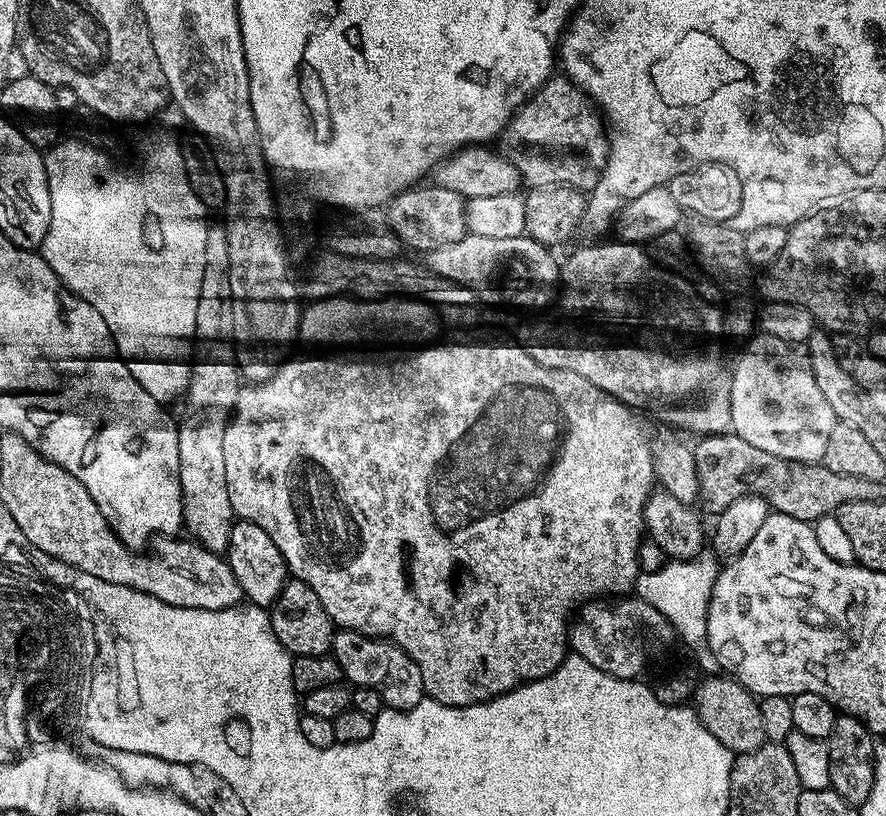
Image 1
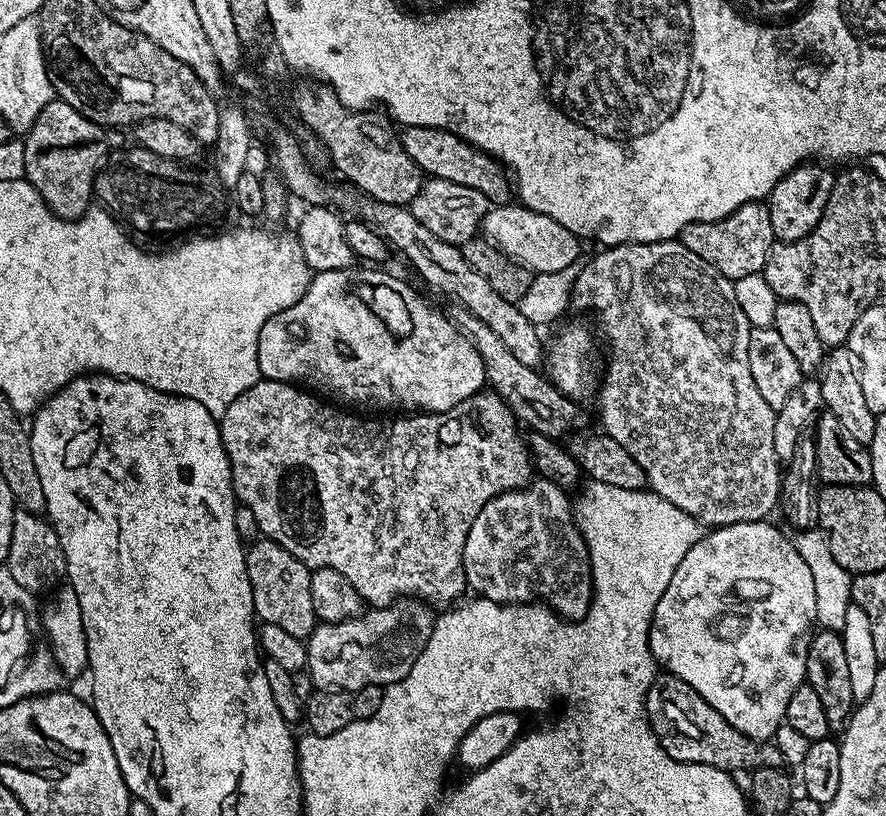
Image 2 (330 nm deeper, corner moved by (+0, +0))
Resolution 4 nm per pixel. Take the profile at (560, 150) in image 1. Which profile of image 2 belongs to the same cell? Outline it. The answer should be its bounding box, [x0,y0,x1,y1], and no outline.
[399,126,514,205]

